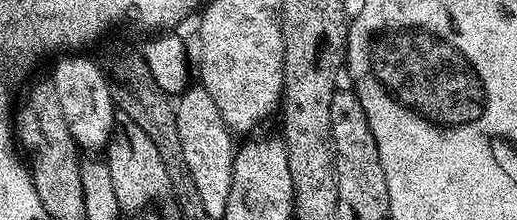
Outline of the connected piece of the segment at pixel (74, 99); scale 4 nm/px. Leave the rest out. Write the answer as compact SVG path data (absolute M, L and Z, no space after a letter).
M64 53L60 57L50 75L50 81L58 93L62 113L66 116L66 125L70 125L70 133L81 152L103 152L108 146L112 124L118 114L110 97L108 78L104 75L104 68L99 62L96 64L94 60L87 59L84 53Z

